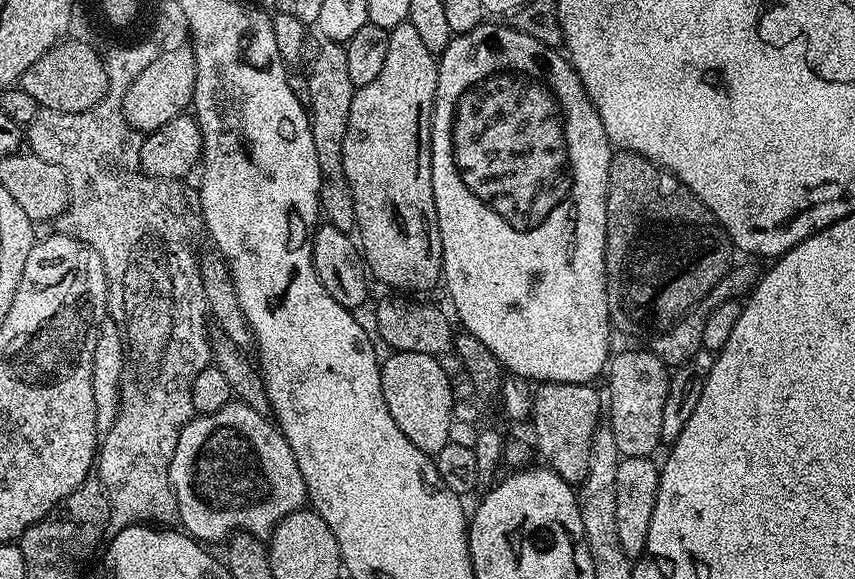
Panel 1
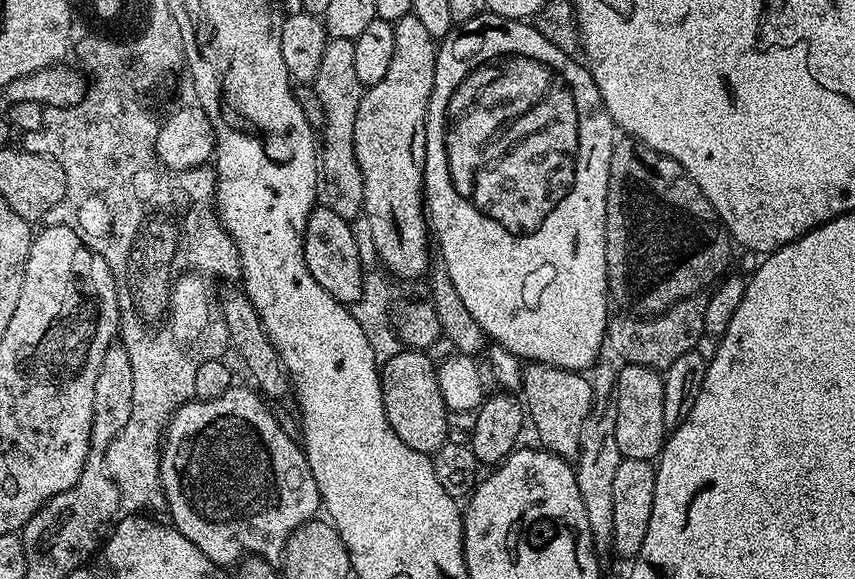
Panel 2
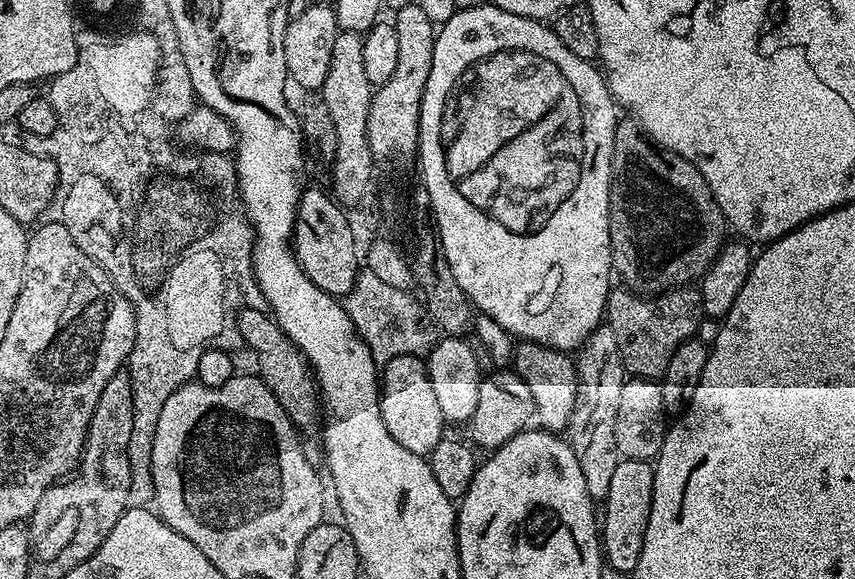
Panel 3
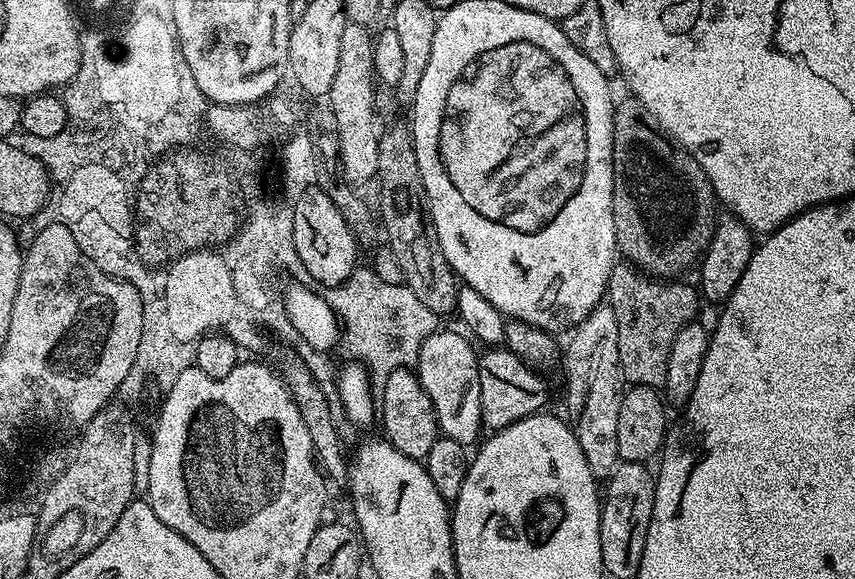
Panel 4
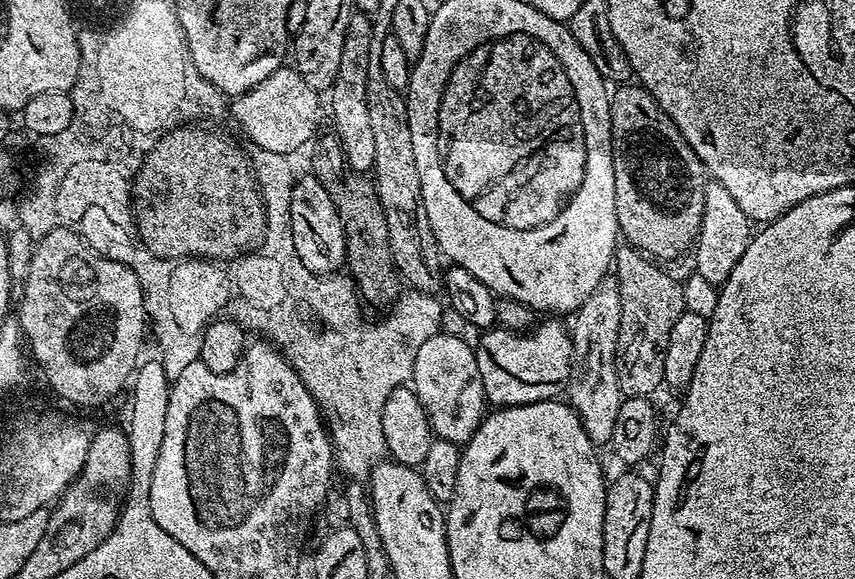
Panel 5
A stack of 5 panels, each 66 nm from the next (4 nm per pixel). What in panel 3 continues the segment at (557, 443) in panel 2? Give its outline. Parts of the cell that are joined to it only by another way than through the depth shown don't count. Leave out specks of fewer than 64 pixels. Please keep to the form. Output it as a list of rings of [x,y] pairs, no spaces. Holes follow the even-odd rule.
[[[520,342],[514,348],[514,371],[526,386],[530,386],[530,395],[536,407],[535,423],[545,432],[563,433],[572,420],[578,394],[575,359],[567,352]]]

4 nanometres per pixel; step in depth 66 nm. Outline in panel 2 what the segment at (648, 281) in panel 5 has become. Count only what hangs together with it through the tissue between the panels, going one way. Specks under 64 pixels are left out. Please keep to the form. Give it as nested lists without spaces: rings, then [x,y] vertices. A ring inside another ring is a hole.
[[[697,294],[682,298],[674,306],[670,306],[658,316],[651,318],[641,318],[635,314],[620,314],[624,316],[613,315],[608,321],[608,331],[606,333],[607,343],[612,344],[612,348],[621,356],[624,364],[641,364],[647,368],[657,370],[666,370],[676,361],[682,358],[682,354],[696,351],[696,343],[705,334],[704,315],[706,314],[707,295]]]

